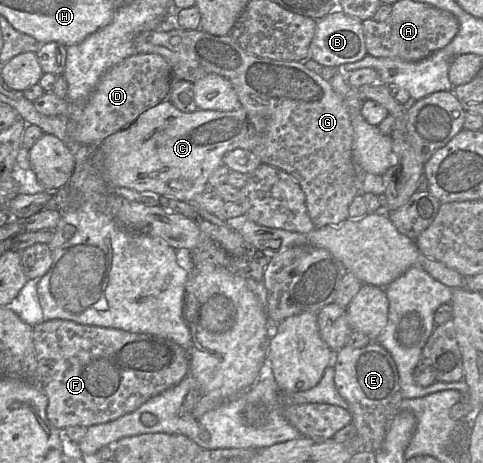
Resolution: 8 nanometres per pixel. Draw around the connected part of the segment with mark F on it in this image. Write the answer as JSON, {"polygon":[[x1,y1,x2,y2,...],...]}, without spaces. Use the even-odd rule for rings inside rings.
{"polygon":[[47,320,33,327,37,386,48,398,46,415,59,430,115,420,177,385,189,374,189,351,171,339,120,329]]}

